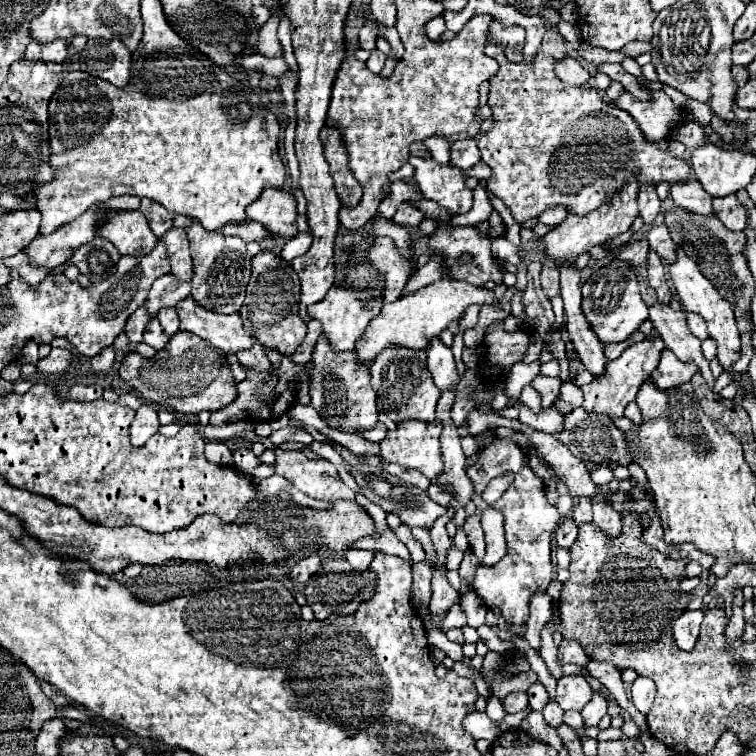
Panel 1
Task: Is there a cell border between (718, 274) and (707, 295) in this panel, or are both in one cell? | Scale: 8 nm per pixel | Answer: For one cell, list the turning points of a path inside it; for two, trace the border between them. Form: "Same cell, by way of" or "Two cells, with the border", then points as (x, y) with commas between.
Two cells, with the border (686, 252), (688, 257), (696, 261), (700, 271), (717, 288), (718, 293), (730, 302), (736, 323)

